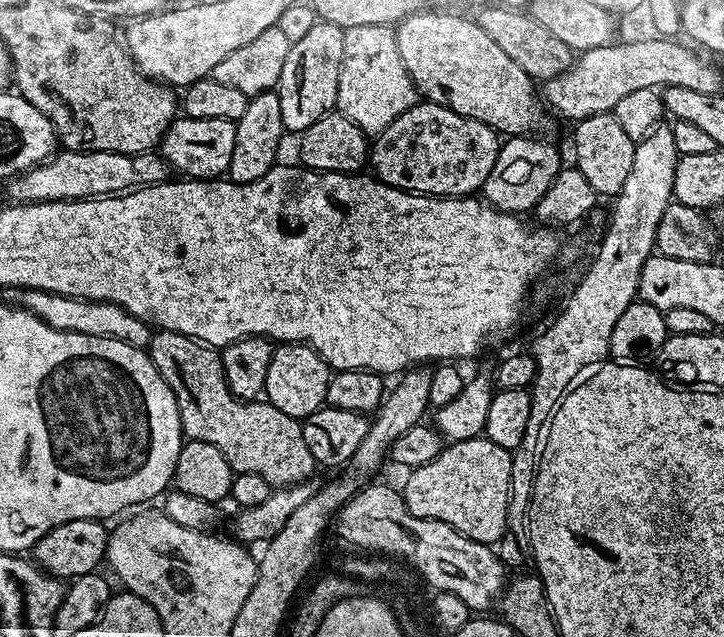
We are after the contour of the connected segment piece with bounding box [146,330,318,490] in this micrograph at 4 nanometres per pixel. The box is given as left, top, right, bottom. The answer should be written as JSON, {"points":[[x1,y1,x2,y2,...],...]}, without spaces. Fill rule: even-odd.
{"points":[[156,330,146,351,178,402,182,430,188,440,210,442,226,458,233,473,258,474,274,490,313,479,318,465,310,446,306,446,303,423,290,414,282,414,267,399,240,400,230,394,220,352,212,345,181,332]]}

